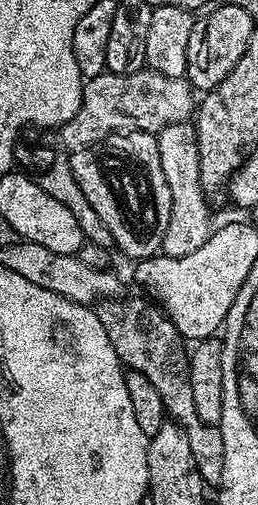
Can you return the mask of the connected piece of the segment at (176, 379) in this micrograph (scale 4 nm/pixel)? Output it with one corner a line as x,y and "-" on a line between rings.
125,298
104,300
96,308
99,321
103,329
107,329
107,337
111,337
111,345
122,364
128,370
143,373
143,377
147,377
147,381
159,389
166,416
175,421
187,437
187,445
191,445
191,457
195,457
195,469
206,488
220,488
223,477
223,433
220,426
205,423
199,413
195,413
195,401
191,401
191,385
187,374
187,351
181,348
182,337
156,302
148,298

